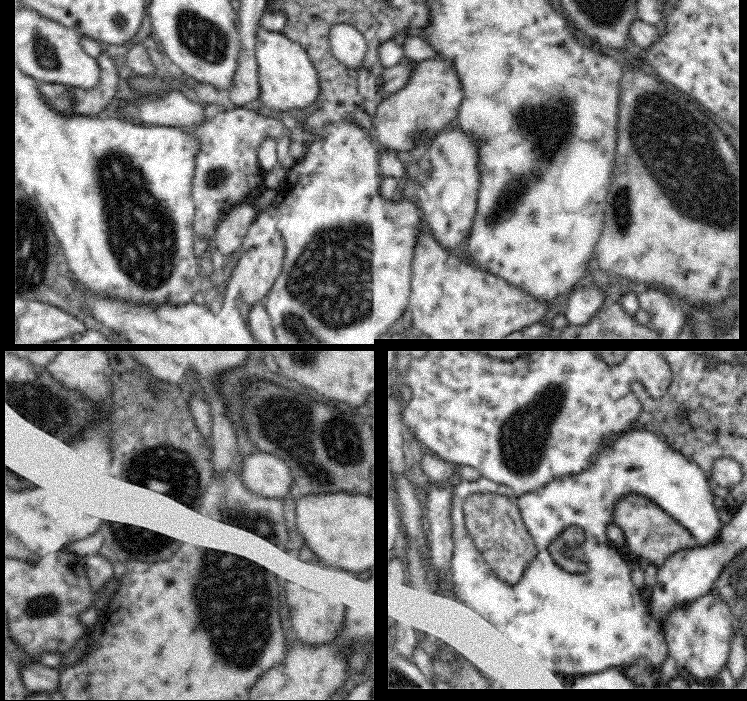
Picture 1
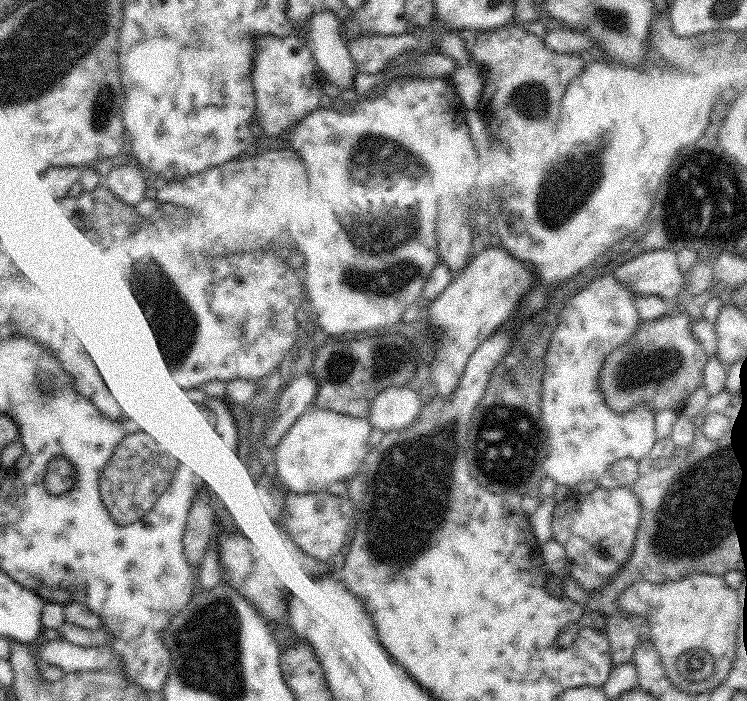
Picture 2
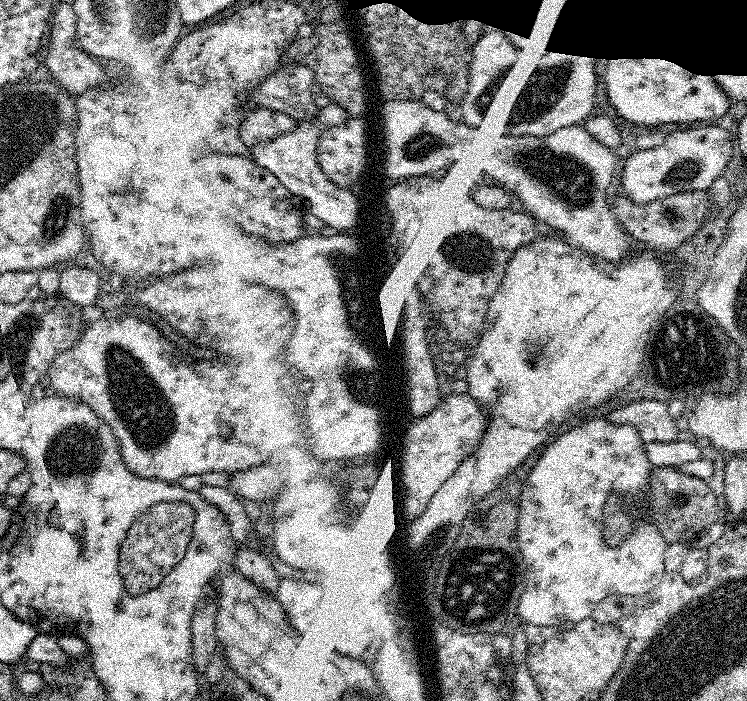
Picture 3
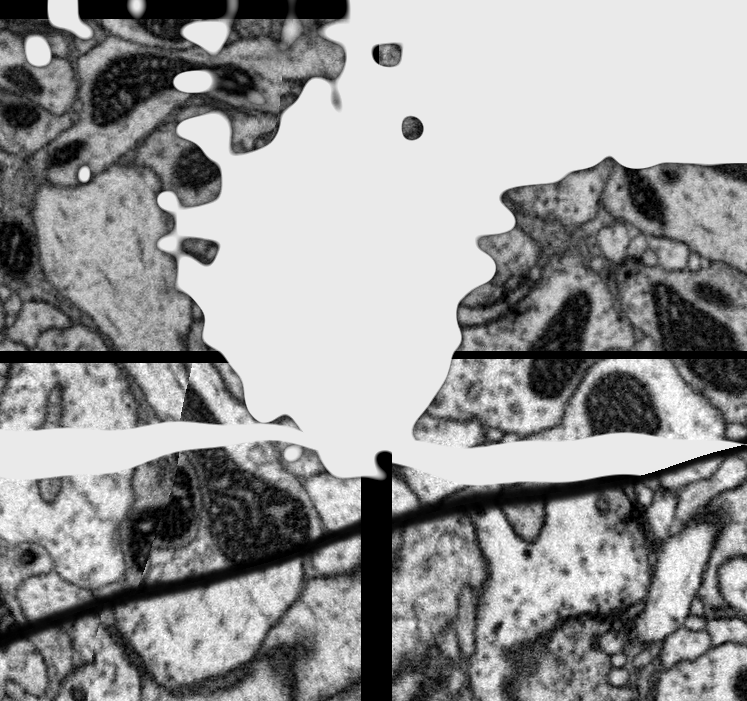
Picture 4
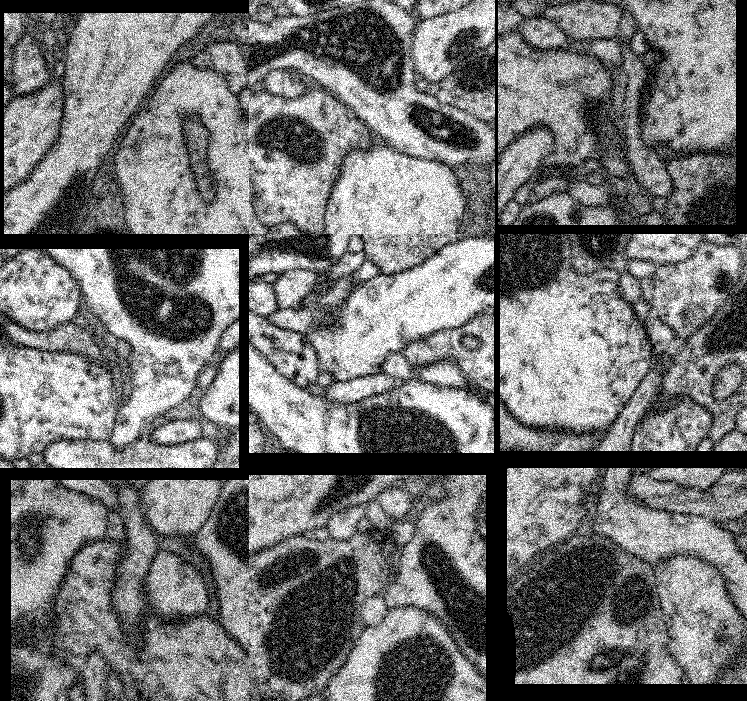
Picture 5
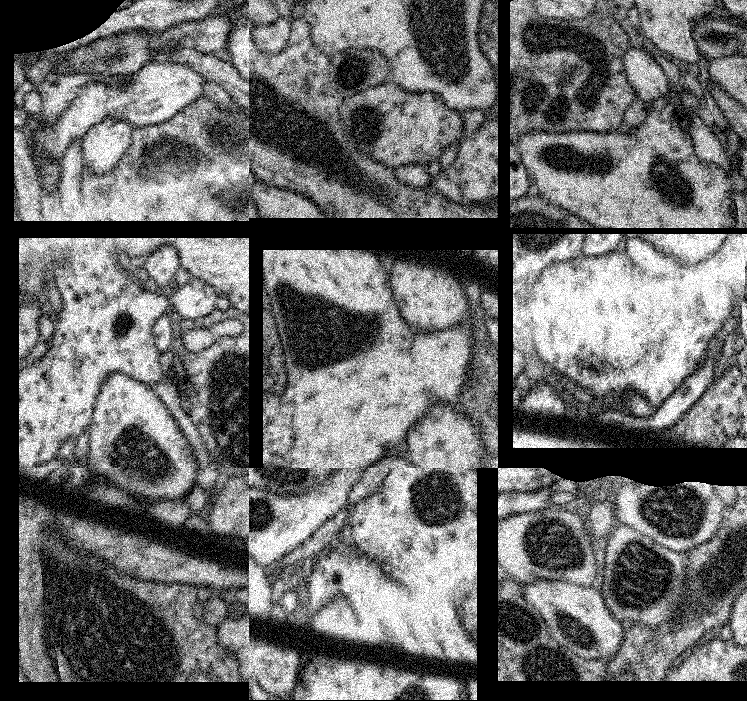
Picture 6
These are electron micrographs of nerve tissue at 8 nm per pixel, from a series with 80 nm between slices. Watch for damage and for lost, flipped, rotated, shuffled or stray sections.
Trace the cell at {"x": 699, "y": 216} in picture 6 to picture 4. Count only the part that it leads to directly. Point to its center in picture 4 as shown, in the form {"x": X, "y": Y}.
{"x": 127, "y": 90}

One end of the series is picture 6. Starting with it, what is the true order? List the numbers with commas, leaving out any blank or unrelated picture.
6, 5, 4, 3, 2, 1

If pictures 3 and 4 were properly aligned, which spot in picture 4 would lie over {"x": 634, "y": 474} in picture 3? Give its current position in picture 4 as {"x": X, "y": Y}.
{"x": 34, "y": 374}

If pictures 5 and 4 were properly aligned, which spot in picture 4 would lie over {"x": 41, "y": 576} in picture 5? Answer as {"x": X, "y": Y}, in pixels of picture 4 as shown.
{"x": 512, "y": 540}

